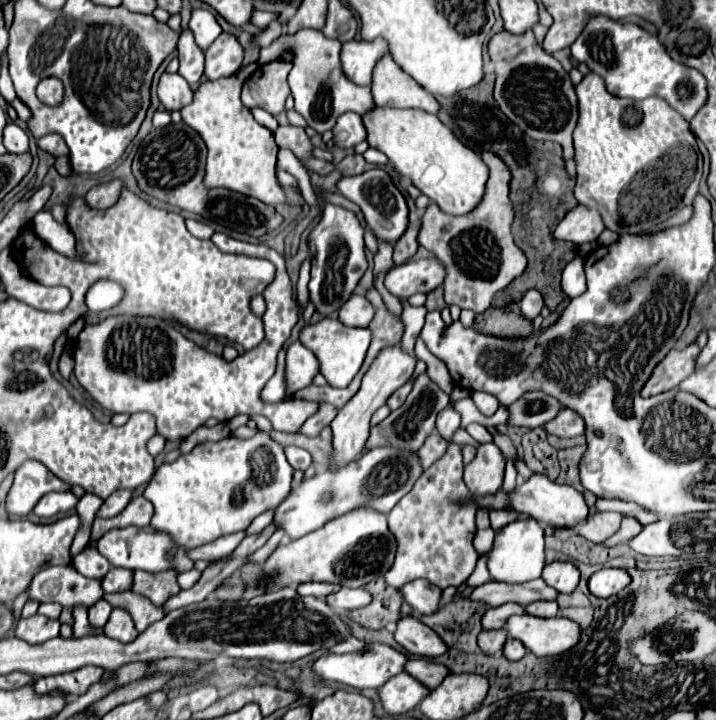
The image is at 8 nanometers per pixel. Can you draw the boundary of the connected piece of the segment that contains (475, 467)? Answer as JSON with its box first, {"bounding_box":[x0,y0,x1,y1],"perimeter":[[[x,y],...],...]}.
{"bounding_box":[465,444,505,494],"perimeter":[[[479,444],[477,456],[465,466],[465,484],[471,494],[491,494],[503,482],[505,458],[495,444]]]}

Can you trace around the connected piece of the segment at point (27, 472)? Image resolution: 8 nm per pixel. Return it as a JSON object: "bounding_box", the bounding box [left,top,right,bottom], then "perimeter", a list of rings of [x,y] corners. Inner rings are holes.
{"bounding_box":[7,460,69,516],"perimeter":[[[27,460],[15,472],[15,482],[7,494],[7,512],[11,516],[27,516],[45,494],[65,490],[69,490],[69,484],[51,474],[43,464]]]}

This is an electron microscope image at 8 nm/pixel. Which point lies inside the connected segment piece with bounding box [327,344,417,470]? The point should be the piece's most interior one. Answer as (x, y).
(394, 367)

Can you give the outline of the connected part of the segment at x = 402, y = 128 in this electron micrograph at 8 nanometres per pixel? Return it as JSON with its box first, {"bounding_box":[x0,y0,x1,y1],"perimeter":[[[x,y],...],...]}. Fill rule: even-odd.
{"bounding_box":[363,108,489,216],"perimeter":[[[375,108],[363,116],[367,128],[367,142],[371,148],[383,152],[401,176],[411,178],[425,196],[429,196],[443,212],[451,216],[465,216],[473,212],[485,196],[489,168],[471,148],[463,146],[455,134],[441,124],[441,120],[423,110]]]}

